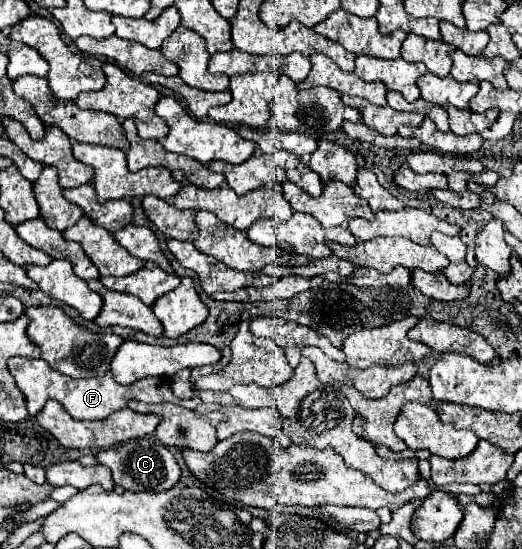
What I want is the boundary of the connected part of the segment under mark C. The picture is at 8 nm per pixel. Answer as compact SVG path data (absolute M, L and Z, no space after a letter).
M154 436L130 440L118 448L102 450L102 452L98 452L96 458L100 464L104 464L106 468L112 470L112 478L114 478L116 486L122 486L128 492L164 492L164 490L174 488L182 474L174 454L166 446L158 444L158 440Z

